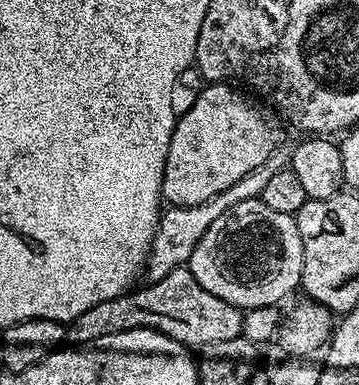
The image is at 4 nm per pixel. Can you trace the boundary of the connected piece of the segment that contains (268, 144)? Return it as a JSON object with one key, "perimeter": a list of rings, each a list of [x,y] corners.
{"perimeter":[[[209,83],[204,87],[206,88],[195,98],[190,108],[175,121],[173,136],[169,142],[165,178],[162,179],[162,196],[171,207],[200,205],[222,193],[256,166],[260,166],[283,141],[283,121],[269,105],[260,100],[255,101],[255,105],[252,104],[242,96],[244,94],[237,87],[228,84]]]}

